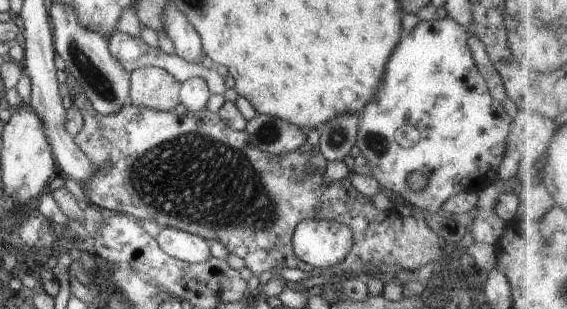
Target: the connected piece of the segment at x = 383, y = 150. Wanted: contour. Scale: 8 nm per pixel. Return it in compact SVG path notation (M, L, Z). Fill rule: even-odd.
M443 17L443 19L437 19L437 21L421 21L419 25L415 25L411 29L409 35L401 37L399 45L395 47L393 53L391 53L391 59L387 61L385 65L385 75L383 75L383 81L375 93L375 99L367 103L367 107L363 109L363 115L361 115L361 123L359 123L359 131L357 133L357 147L361 150L363 157L367 159L367 164L371 167L371 176L375 177L377 183L381 189L385 191L393 191L395 195L403 197L407 205L412 208L421 208L423 211L429 213L440 213L441 205L450 199L451 197L462 193L463 191L473 191L479 193L483 188L490 187L499 182L499 171L501 161L503 161L503 155L505 155L505 147L507 147L507 135L509 135L509 127L511 127L512 112L508 106L499 104L489 94L487 83L483 79L483 75L477 68L477 63L473 60L473 53L469 51L467 47L467 31L455 23L451 17ZM411 173L425 173L427 177L427 185L425 189L421 191L411 191L407 187L407 175Z

